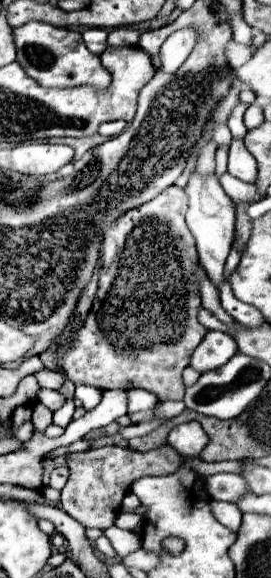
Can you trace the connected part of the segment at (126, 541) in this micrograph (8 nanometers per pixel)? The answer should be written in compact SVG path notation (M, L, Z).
M108 527L108 529L104 531L104 535L110 539L112 547L116 549L116 553L118 553L120 557L126 557L126 555L130 555L134 549L142 547L142 545L140 545L140 535L138 535L138 533L132 533L132 531L122 531L122 529L118 529L118 527Z

